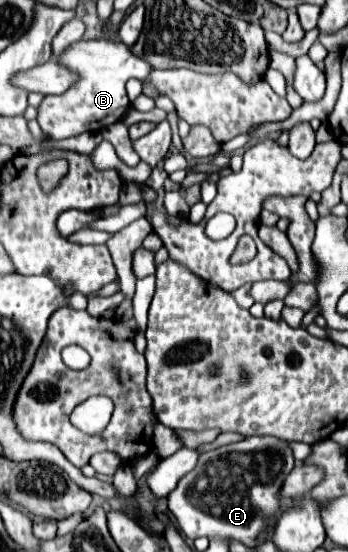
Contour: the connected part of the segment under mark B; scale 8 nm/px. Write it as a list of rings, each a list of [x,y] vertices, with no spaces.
[[[79,40],[67,46],[59,56],[57,62],[71,72],[77,74],[77,82],[59,96],[45,96],[41,106],[37,108],[37,122],[41,130],[53,138],[71,138],[83,132],[99,132],[115,122],[119,122],[130,107],[130,101],[125,92],[125,84],[129,78],[145,78],[151,72],[151,66],[137,56],[131,56],[129,48],[123,42],[113,40]]]

